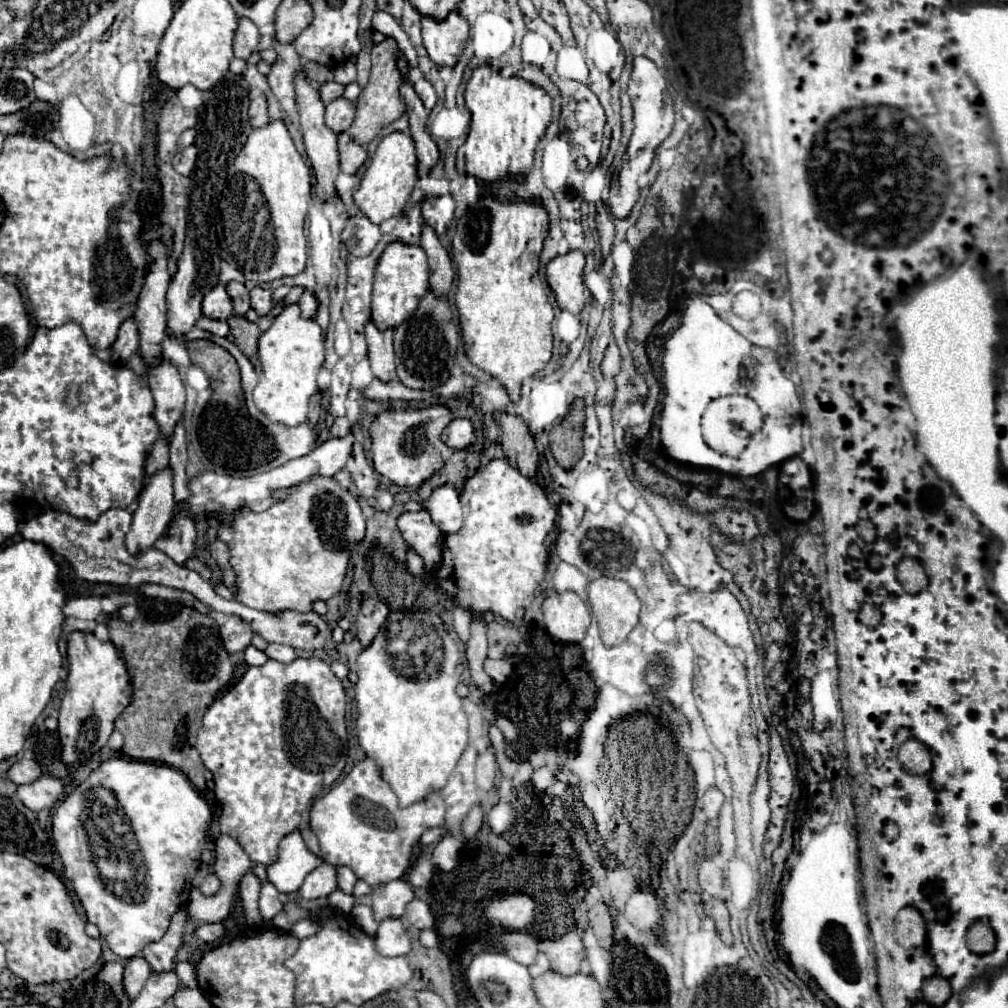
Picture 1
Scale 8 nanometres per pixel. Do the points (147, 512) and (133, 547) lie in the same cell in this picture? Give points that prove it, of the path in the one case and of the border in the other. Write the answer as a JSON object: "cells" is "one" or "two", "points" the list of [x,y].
{"cells":"one","points":[[138,527]]}

